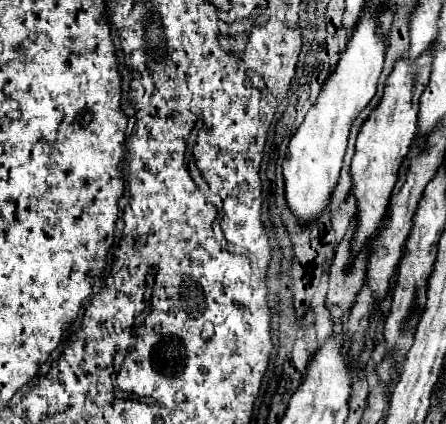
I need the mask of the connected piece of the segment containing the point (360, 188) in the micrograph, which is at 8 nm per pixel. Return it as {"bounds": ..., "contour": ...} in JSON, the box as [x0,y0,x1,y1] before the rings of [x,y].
{"bounds":[352,54,430,250],"contour":[[[424,54],[422,58],[418,58],[418,62],[406,62],[404,58],[400,58],[392,70],[392,74],[386,80],[384,86],[384,94],[378,102],[378,106],[370,112],[368,120],[362,124],[358,140],[356,140],[356,154],[352,158],[352,184],[354,184],[354,196],[358,200],[356,204],[356,236],[352,242],[352,250],[360,250],[360,246],[366,244],[366,240],[378,230],[384,214],[386,214],[386,206],[392,194],[392,188],[398,180],[398,170],[402,166],[402,160],[406,158],[410,144],[414,140],[414,136],[418,134],[418,100],[422,90],[426,88],[426,82],[430,80],[430,54]]]}

